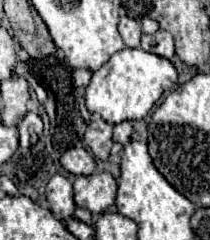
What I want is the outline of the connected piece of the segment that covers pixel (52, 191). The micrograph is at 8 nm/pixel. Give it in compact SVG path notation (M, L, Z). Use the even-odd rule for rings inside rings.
M55 174L47 184L45 196L47 196L47 202L49 202L55 218L65 220L65 218L73 216L75 200L73 200L73 184L69 178Z

